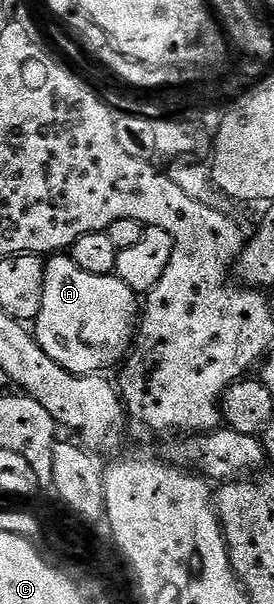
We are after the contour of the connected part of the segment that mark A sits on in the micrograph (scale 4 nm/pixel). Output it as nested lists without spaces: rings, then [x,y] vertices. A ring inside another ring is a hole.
[[[69,253],[50,255],[45,264],[43,305],[35,320],[37,344],[45,350],[47,357],[76,375],[108,372],[108,367],[116,368],[132,348],[135,324],[139,319],[139,303],[133,299],[136,299],[135,292],[117,278],[116,274],[87,273],[87,269],[79,269],[79,265],[75,265],[72,254]]]

